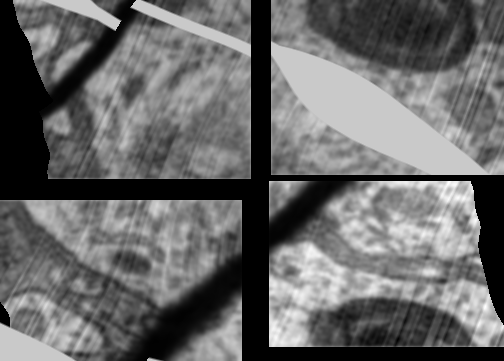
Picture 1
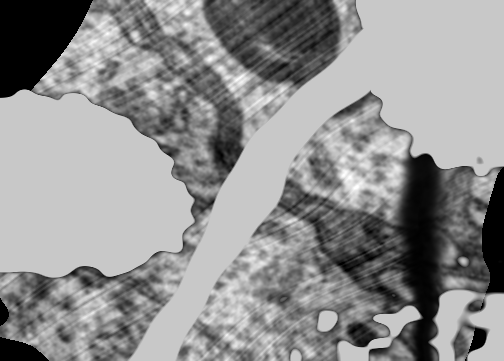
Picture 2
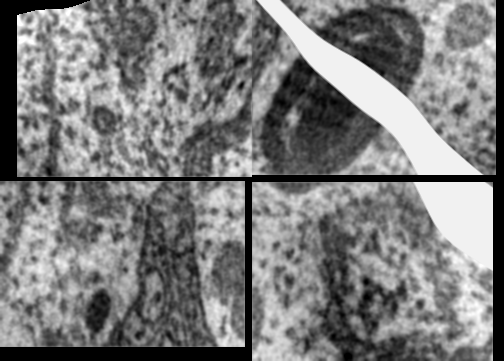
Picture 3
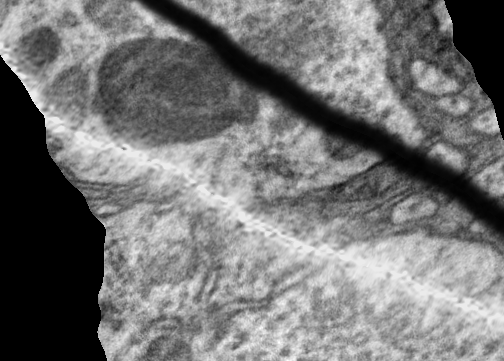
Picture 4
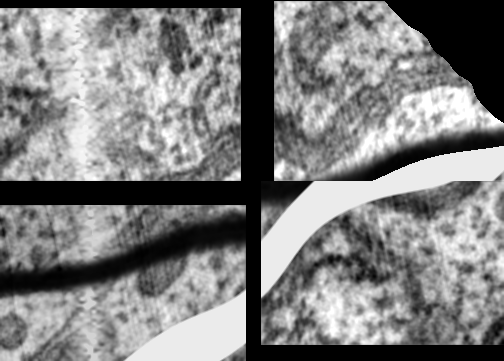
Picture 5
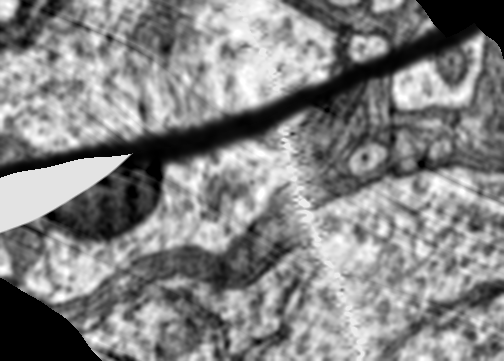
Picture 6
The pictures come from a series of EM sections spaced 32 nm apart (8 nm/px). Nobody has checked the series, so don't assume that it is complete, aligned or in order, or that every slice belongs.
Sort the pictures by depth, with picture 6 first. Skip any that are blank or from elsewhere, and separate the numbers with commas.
6, 4, 1, 2, 3, 5

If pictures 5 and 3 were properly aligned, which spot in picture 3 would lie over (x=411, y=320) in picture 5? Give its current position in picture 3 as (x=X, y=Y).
(x=424, y=227)

